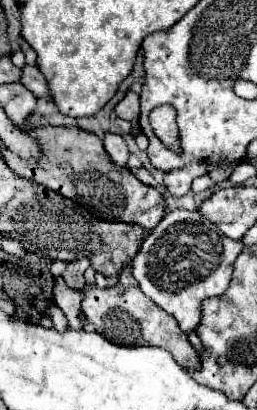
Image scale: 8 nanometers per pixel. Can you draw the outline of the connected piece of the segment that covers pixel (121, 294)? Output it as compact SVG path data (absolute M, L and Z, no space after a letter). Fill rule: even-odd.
M124 268L118 278L118 284L110 288L98 288L98 286L86 284L82 290L82 312L84 312L84 318L96 326L96 332L106 336L114 344L158 346L168 350L182 368L188 368L188 370L200 368L198 352L192 348L186 334L180 330L178 322L174 322L170 314L154 306L154 302L150 302L150 298L146 298L142 290L138 290L138 282L134 282L134 276L132 276L132 268Z

